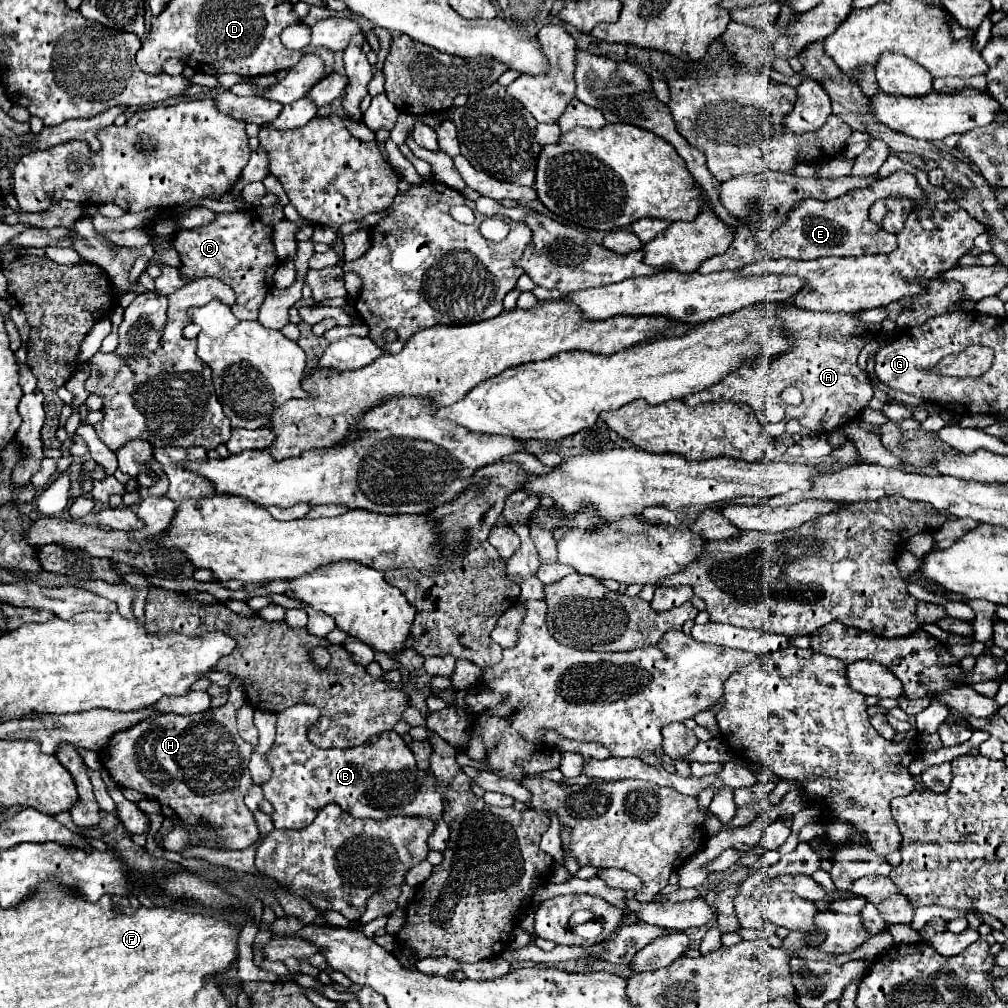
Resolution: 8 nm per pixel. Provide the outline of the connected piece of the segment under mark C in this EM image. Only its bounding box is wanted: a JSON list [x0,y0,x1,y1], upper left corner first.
[172,211,280,319]

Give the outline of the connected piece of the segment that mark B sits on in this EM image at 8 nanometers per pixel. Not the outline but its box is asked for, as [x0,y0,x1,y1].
[262,703,448,851]

